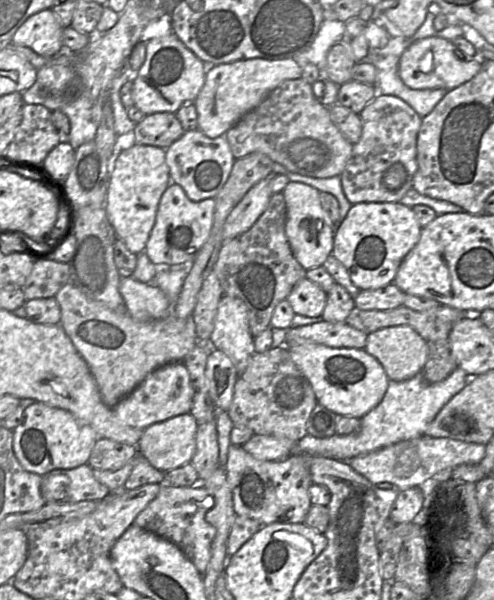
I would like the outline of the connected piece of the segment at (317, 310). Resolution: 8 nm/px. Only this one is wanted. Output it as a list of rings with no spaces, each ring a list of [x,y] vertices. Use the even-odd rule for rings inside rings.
[[[308,278],[299,280],[286,298],[295,314],[321,317],[327,302],[327,293]]]

